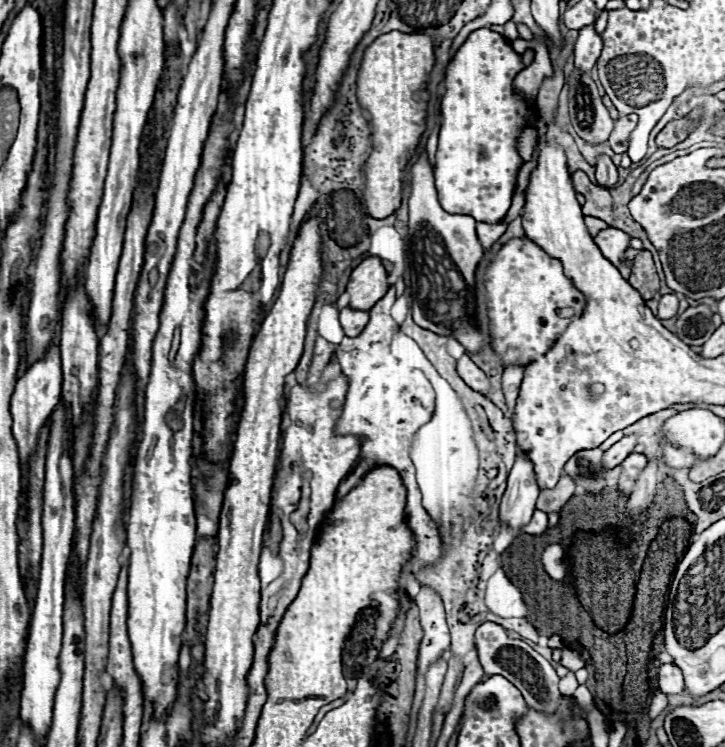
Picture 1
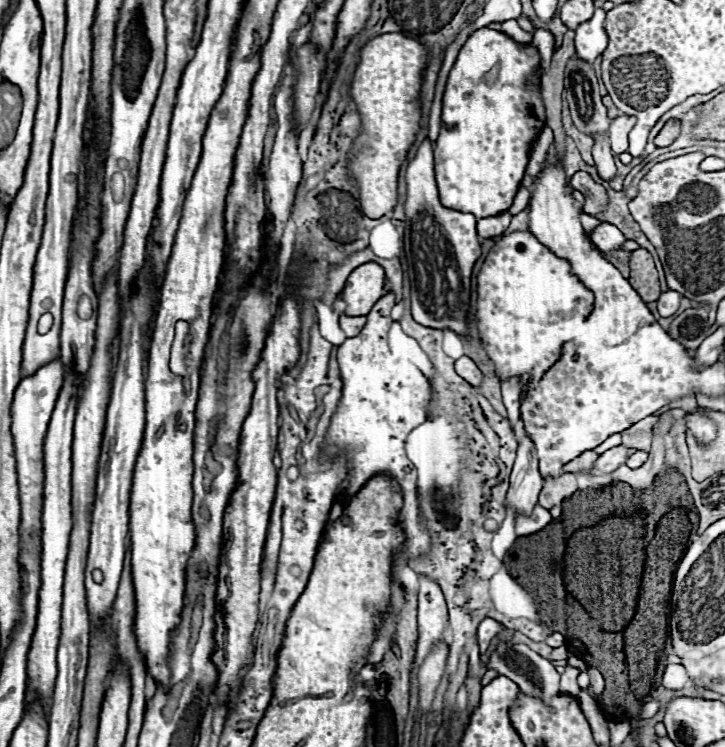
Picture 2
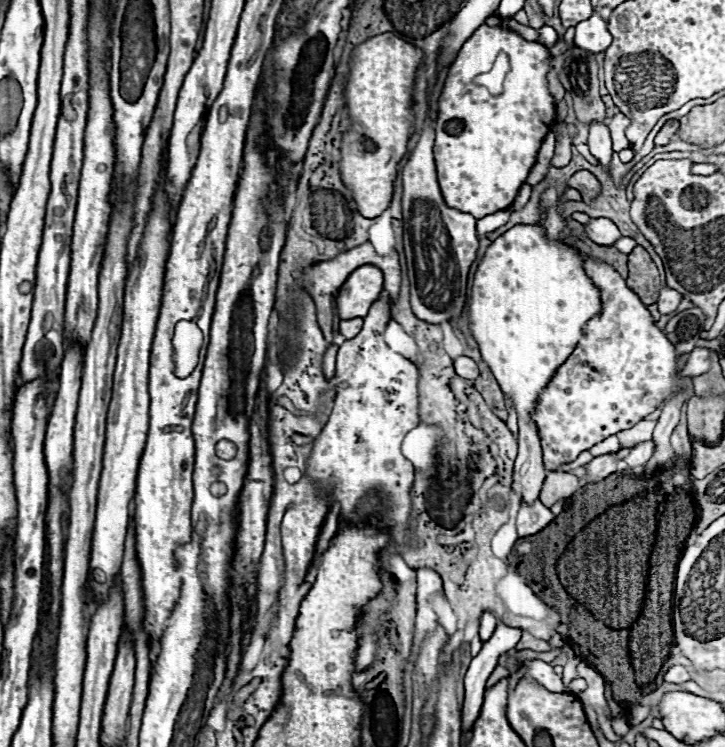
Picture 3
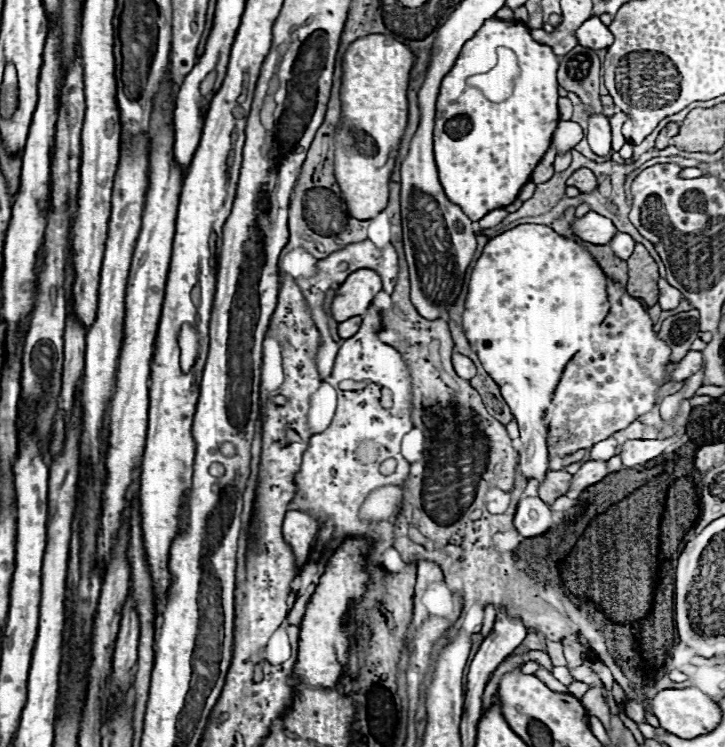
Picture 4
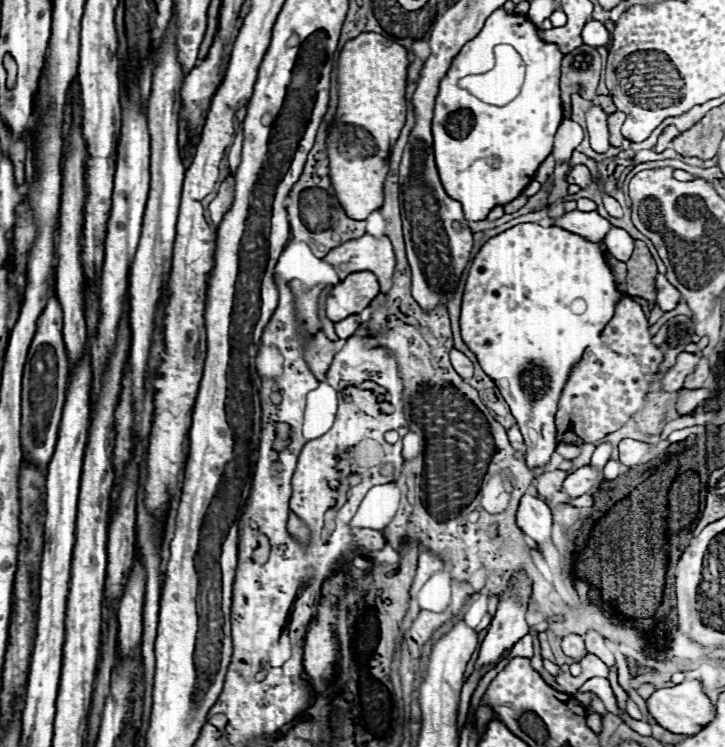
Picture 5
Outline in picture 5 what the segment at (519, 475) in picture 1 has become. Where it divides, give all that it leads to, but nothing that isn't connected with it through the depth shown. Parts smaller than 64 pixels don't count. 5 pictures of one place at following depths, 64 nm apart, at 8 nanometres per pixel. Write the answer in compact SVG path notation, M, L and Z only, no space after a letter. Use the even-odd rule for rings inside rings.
M526 222L490 238L470 266L460 314L462 340L476 354L482 370L496 382L508 402L524 436L526 464L530 468L544 468L550 462L558 444L556 412L562 388L574 364L578 364L588 344L602 334L602 328L606 328L622 298L604 250L606 246L602 242L590 242L558 226Z

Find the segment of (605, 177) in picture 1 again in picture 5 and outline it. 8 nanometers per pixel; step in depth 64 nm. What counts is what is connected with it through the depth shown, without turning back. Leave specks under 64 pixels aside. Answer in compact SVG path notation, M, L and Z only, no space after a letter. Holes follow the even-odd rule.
M590 106L586 110L586 124L588 124L588 134L590 134L590 146L596 152L600 152L600 154L610 148L606 116L608 114L600 106Z

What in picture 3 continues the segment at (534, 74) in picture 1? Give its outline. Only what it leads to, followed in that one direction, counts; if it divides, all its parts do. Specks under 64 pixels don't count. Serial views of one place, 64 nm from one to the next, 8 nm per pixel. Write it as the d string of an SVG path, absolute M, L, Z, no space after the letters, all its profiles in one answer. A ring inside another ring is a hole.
M542 26L538 32L540 32L540 42L542 42L546 48L550 48L550 46L558 40L558 34L556 34L556 30L554 30L552 26Z

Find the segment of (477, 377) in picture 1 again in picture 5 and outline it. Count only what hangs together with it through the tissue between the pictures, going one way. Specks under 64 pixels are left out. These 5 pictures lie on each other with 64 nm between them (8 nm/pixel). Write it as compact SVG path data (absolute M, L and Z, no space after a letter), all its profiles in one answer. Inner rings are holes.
M452 348L452 352L450 352L450 362L452 362L454 370L456 370L464 380L474 374L474 366L472 366L470 358L464 356L464 354L462 354L460 350L456 350L456 348Z

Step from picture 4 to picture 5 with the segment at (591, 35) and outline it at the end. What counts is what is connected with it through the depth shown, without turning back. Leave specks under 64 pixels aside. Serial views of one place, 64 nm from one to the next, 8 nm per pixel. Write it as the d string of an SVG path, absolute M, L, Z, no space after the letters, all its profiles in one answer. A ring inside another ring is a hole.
M588 20L584 30L582 30L582 40L584 40L584 44L590 44L590 46L598 48L598 46L606 46L610 36L608 36L608 30L604 28L602 22Z

